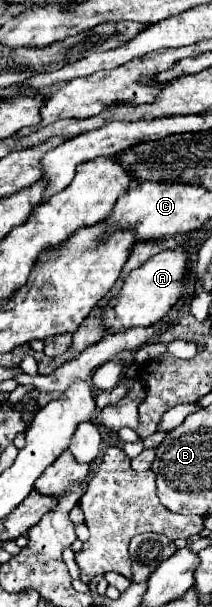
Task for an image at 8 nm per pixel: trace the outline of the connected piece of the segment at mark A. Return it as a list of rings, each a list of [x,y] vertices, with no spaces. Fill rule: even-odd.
[[[184,247],[160,251],[156,257],[150,257],[140,269],[134,269],[120,289],[118,297],[108,303],[108,331],[120,333],[130,327],[150,327],[160,321],[182,297],[184,277],[188,271],[188,253]]]

